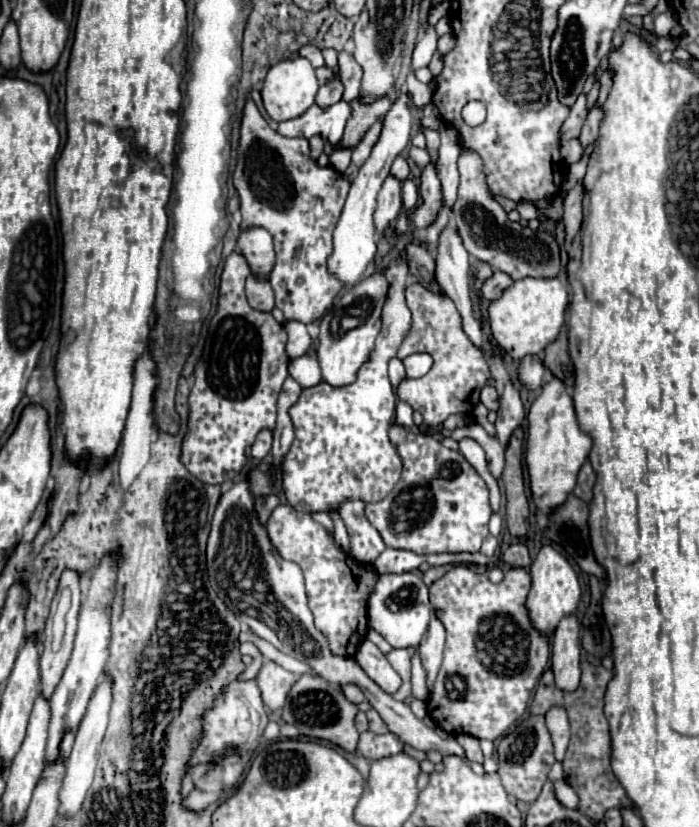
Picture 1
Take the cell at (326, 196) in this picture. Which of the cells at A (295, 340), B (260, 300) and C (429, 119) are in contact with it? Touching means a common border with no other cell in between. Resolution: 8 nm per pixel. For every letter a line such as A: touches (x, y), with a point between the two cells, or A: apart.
A: touches (298, 320)
B: touches (273, 291)
C: apart

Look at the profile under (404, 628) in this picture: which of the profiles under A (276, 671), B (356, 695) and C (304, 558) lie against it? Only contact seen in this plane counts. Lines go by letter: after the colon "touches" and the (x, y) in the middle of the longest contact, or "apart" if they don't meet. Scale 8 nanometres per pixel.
A: apart
B: apart
C: touches (369, 599)

